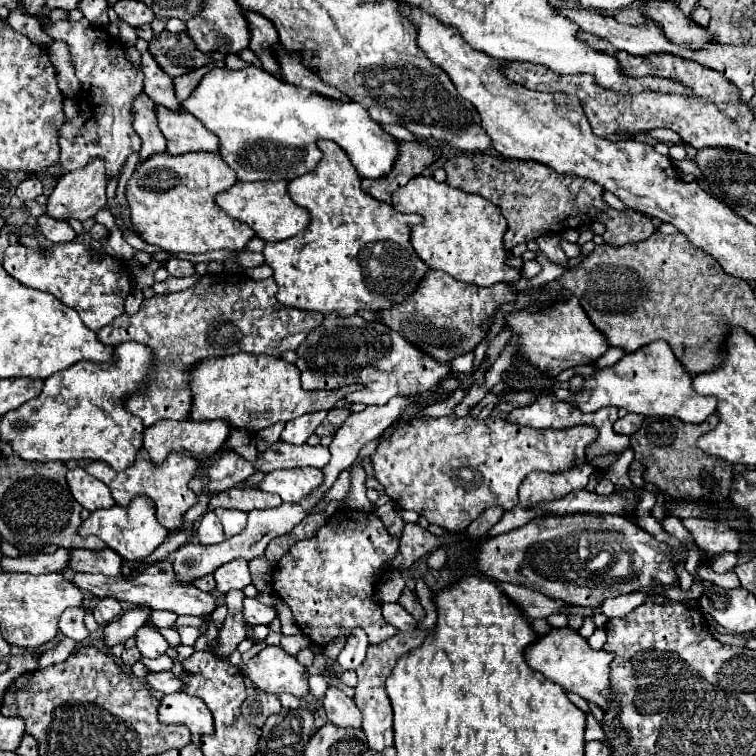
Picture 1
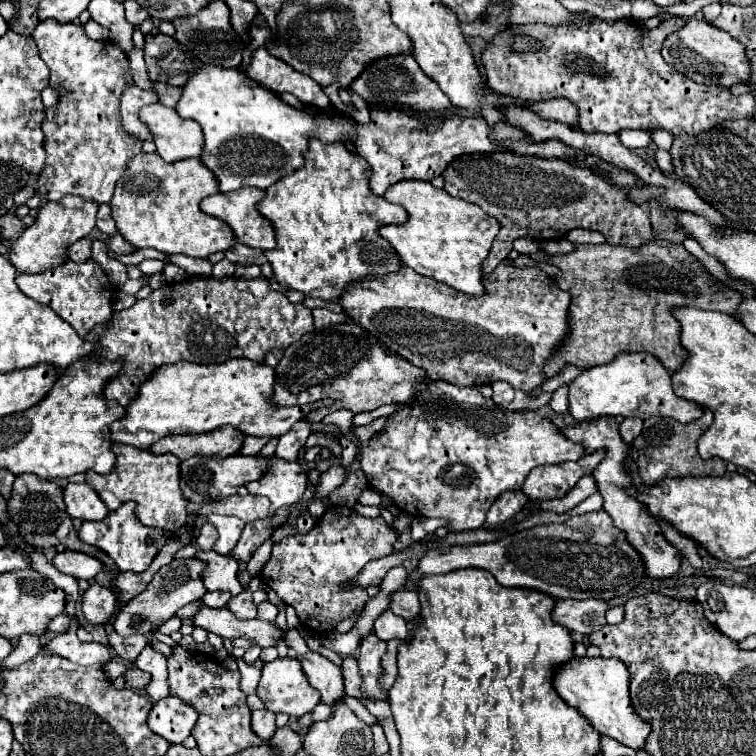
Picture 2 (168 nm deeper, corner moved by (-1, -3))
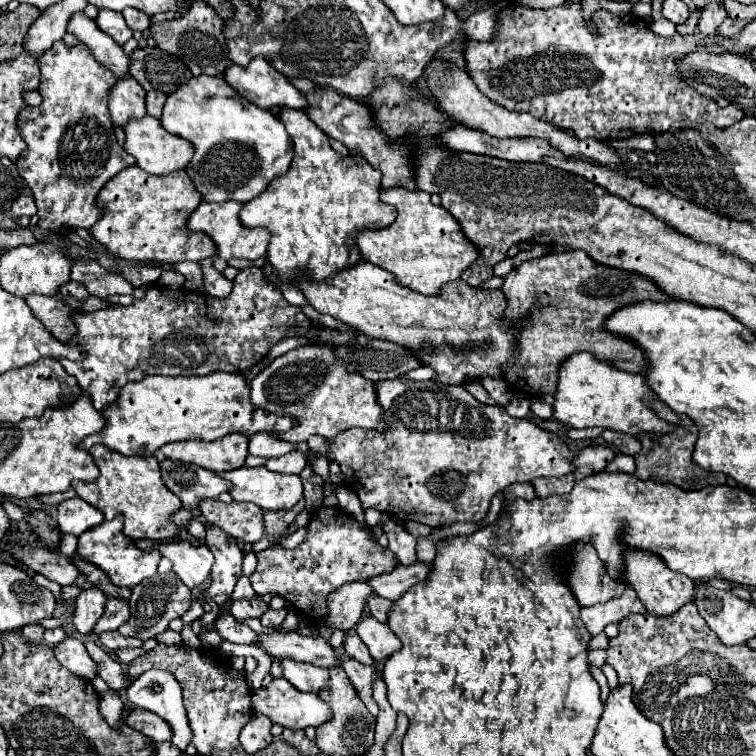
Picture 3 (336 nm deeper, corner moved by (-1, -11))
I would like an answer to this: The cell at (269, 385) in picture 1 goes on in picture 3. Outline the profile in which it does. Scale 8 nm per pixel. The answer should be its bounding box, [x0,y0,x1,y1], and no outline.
[81,372,297,456]

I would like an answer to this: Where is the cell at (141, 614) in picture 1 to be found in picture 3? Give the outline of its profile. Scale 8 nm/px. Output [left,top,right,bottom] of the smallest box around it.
[117,572,191,640]

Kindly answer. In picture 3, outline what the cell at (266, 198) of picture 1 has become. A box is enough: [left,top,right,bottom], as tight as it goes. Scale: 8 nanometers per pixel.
[189,202,271,260]

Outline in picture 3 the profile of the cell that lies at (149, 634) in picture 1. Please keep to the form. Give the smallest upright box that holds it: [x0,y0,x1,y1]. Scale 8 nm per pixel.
[127,670,191,752]

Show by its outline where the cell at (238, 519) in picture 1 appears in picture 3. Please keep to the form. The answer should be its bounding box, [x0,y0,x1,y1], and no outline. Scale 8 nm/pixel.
[199,524,243,606]

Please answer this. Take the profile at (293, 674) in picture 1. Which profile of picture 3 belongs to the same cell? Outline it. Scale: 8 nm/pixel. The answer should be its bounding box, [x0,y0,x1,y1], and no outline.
[253,678,331,728]

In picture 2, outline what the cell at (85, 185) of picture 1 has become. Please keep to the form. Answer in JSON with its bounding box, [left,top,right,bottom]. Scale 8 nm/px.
[9,196,97,274]

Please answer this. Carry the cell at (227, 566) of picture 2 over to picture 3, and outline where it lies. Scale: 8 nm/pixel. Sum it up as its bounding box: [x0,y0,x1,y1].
[157,540,215,588]

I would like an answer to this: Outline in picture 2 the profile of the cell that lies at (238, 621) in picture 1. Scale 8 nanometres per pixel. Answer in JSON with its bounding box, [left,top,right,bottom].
[227,577,263,618]

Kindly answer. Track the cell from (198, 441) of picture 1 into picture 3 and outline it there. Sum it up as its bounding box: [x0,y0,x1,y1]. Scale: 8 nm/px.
[157,434,249,472]

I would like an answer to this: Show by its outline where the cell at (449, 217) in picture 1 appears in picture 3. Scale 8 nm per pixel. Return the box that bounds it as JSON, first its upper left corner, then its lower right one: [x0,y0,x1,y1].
[357,188,477,296]

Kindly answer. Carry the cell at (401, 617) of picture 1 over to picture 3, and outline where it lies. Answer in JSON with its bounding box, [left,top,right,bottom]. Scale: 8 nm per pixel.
[355,616,401,664]

